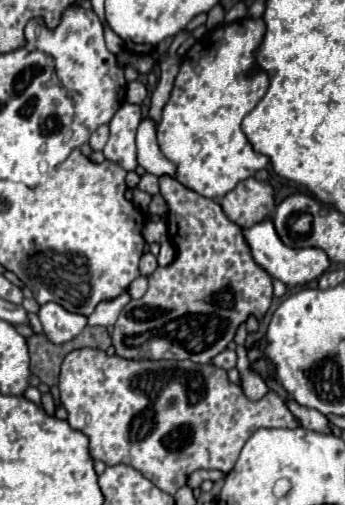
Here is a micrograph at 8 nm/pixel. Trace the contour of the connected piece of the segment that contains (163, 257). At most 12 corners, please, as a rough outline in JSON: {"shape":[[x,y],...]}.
{"shape":[[168,241],[160,245],[158,265],[170,265],[174,247]]}

